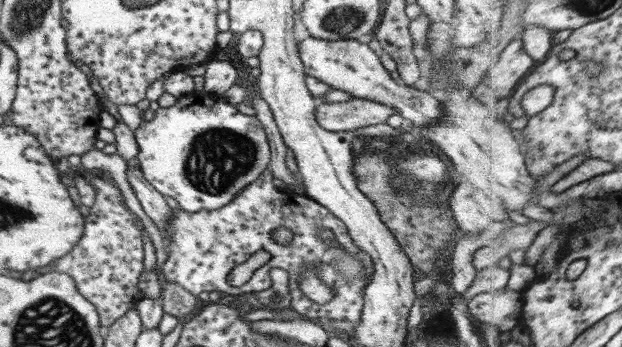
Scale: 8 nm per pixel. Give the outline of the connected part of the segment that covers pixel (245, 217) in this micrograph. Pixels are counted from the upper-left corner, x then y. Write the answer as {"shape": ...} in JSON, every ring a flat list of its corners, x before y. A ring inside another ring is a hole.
{"shape":[[267,168,255,178,250,184,243,187,241,192,239,192,228,204,225,204,222,208,218,210,199,210,197,212,183,212,180,209,175,212,171,212,171,218,169,218,168,230,166,234,168,244,168,254,166,260,159,267,158,273,160,279,166,282,171,282,173,284,179,284,179,287,185,288,187,292,190,292,193,297,197,298,199,292,211,292,211,290,219,290,219,292,226,292,227,294,239,296,244,293,259,292,262,290,267,290,271,286,271,280,269,276,269,270,271,268,279,268,287,272,287,287,289,287,290,294,290,307,291,313,294,316,300,318,307,318,319,323,326,325,329,321,335,320,335,322,357,322,361,313,361,290,363,286,357,286,353,279,351,280,353,284,347,284,347,292,345,292,345,306,327,306,327,304,313,304,313,302,306,298,303,292,299,291,299,276,305,268,305,264,320,264,320,266,325,266,327,260,325,256,331,256,333,252,329,252,329,243,324,244,313,244,313,230,301,230,301,208,297,206,295,212,293,212,293,196,298,196,298,194,289,191,287,194,286,190,278,190,273,186,273,176,270,174,270,169],[278,229,286,229,291,232,291,237,288,243,277,243,272,240,272,231],[257,250,265,250,267,254,270,254,270,259,265,262,262,266,255,269,247,282,239,287,230,286,226,281,226,276,229,274,230,270,245,262,253,252]]}

